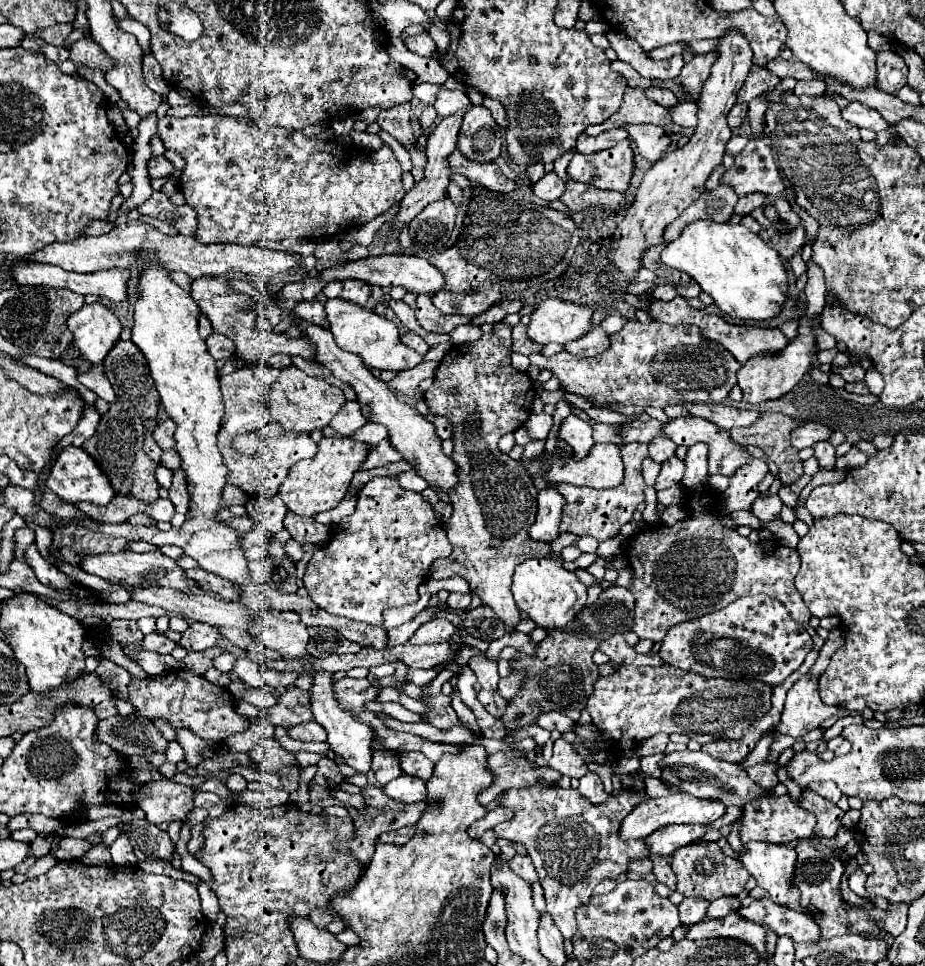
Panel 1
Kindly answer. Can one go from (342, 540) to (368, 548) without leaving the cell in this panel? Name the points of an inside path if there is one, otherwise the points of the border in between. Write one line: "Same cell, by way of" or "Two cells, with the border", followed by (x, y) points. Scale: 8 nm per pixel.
Same cell, by way of (350, 543)

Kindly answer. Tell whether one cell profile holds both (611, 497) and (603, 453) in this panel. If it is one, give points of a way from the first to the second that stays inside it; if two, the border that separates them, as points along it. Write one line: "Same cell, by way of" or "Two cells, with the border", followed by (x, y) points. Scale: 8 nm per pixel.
Two cells, with the border (569, 484), (596, 490), (619, 486), (619, 483), (622, 483), (625, 476), (625, 462), (621, 455), (621, 447)

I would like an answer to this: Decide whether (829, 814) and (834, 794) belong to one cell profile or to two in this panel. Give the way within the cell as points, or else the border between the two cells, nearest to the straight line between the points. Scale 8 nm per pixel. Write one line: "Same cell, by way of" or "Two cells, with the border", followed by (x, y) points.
Two cells, with the border (808, 787), (811, 791), (814, 791), (816, 794), (819, 794), (820, 796), (823, 796), (824, 798), (831, 800), (834, 804), (837, 804)

